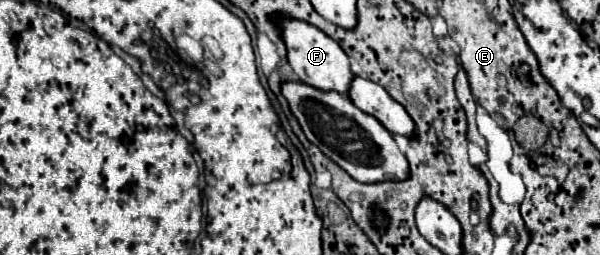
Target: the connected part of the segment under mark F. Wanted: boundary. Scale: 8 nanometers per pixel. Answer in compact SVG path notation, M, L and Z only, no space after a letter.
M283 19L281 27L283 27L283 39L287 43L289 65L295 71L295 75L303 83L307 83L319 91L337 91L341 95L347 95L349 85L355 77L355 73L351 71L347 53L315 25L309 25L309 23L303 23L297 19Z

